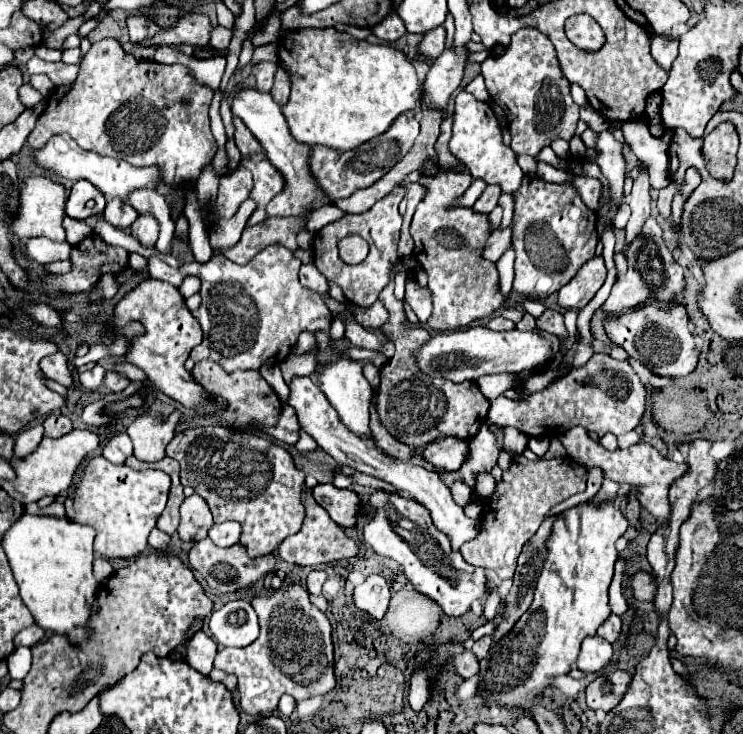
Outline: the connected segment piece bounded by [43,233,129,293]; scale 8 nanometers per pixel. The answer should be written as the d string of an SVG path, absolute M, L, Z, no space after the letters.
M91 233L71 251L73 271L43 279L47 289L65 289L69 293L91 291L105 273L121 273L127 267L129 253L121 247L107 245L99 235Z

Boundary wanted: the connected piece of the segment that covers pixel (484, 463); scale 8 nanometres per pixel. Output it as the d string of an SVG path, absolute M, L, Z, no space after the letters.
M483 425L479 433L469 441L469 457L463 467L459 471L437 469L437 475L447 487L453 487L455 481L461 481L471 487L471 491L475 491L477 473L491 473L491 469L497 465L499 451L501 445L497 441L497 435L487 425Z

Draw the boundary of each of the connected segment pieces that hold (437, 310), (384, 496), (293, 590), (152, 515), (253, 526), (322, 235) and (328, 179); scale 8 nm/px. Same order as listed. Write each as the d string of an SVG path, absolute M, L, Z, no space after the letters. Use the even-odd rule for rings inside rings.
M439 171L435 177L421 179L427 187L427 197L417 205L411 221L411 237L417 247L417 259L429 275L433 293L433 313L427 323L433 331L457 331L477 319L491 317L505 305L505 295L499 287L499 273L493 261L483 257L485 243L493 233L491 221L485 213L471 211L471 207L447 207L463 197L473 183L469 171L445 173Z
M371 489L367 509L371 519L363 527L363 541L371 545L375 553L395 559L413 587L437 601L447 615L461 617L469 613L471 601L487 599L487 569L473 567L461 557L461 553L451 551L447 535L433 525L429 511L419 501L395 491Z
M273 579L271 585L275 587L271 593L251 601L261 625L259 637L241 649L221 649L215 657L215 669L231 673L239 679L237 691L241 709L255 717L275 713L283 695L303 701L325 695L337 683L331 623L325 613L311 605L309 593L303 587L285 587L281 579Z
M93 455L83 481L75 487L73 505L67 505L67 517L97 531L95 551L99 555L107 559L131 559L149 547L147 537L167 505L169 489L171 477L163 471L133 471L127 465L115 467L103 455Z
M207 425L177 433L169 443L167 455L179 461L181 483L193 487L197 495L207 499L215 523L241 523L241 543L251 555L275 553L289 535L301 529L305 519L301 499L305 473L299 471L293 457L273 441L223 425Z
M399 185L393 189L393 193L389 193L381 201L377 201L369 211L359 213L359 215L347 215L339 221L325 225L323 229L319 229L319 233L315 233L313 257L315 257L317 269L329 281L333 281L341 287L345 299L351 299L353 303L359 303L361 307L371 307L377 301L379 293L391 281L393 271L399 271L405 267L403 259L399 259L399 255L397 255L397 243L399 243L399 211L397 209L399 209L401 199L403 199L403 187ZM349 235L363 237L371 247L367 259L357 265L349 265L349 263L341 261L341 257L339 257L337 245L341 239L345 239Z
M403 113L391 123L391 127L383 135L363 143L363 147L355 151L339 153L327 147L313 147L311 169L315 171L319 185L323 185L323 191L331 195L331 199L345 199L345 197L351 197L355 191L377 183L397 161L401 161L411 151L417 135L419 135L417 119L411 113Z

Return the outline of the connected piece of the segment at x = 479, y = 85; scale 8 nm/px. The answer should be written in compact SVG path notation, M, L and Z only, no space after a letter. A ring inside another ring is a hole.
M477 75L477 77L465 87L465 91L471 91L479 101L489 101L489 99L491 99L491 97L489 97L489 91L487 91L487 87L485 87L483 75Z

